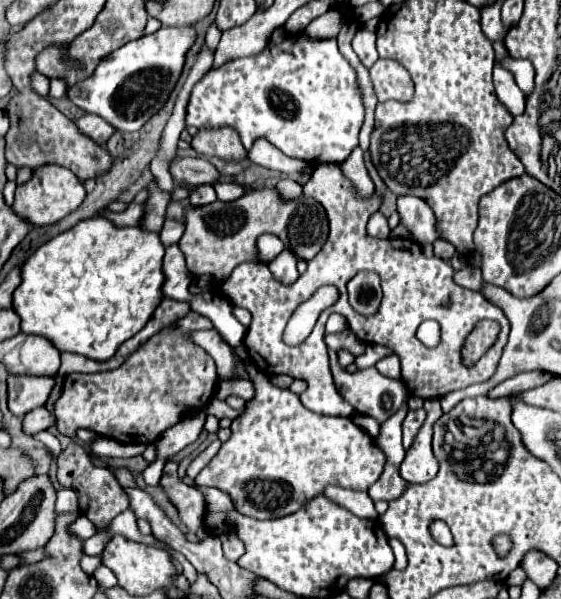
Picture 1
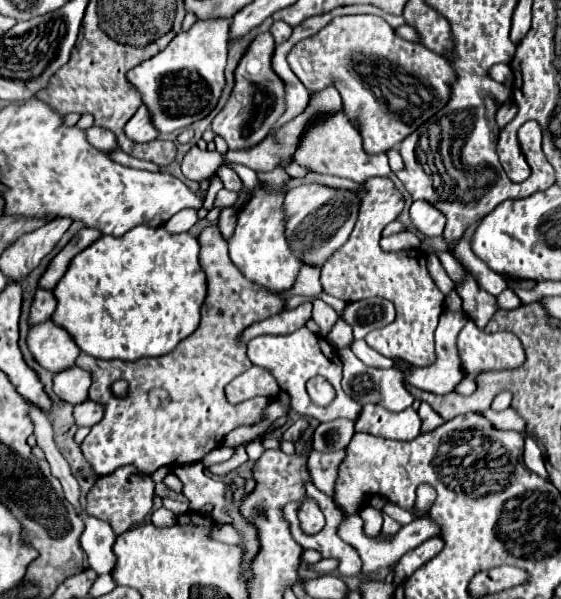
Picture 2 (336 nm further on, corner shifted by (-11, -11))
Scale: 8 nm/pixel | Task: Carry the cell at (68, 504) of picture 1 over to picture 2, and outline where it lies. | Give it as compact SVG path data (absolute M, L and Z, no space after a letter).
M85 516L85 532L81 536L81 546L87 554L89 566L97 574L109 574L115 566L115 554L113 544L117 540L117 534L113 528L93 516Z

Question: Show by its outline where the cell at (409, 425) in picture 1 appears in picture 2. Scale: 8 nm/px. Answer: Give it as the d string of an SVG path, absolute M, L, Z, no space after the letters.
M365 404L355 420L355 430L393 440L413 440L421 434L421 420L413 408L397 414L379 404Z

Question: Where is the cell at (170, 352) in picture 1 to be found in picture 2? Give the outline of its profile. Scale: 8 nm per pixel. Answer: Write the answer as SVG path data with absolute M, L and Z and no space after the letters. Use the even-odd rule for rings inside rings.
M217 226L205 228L203 234L199 236L199 242L201 242L199 258L201 258L203 270L207 272L209 292L207 292L207 300L203 304L203 320L201 320L197 332L193 332L187 340L183 340L183 344L179 344L179 348L175 348L175 352L169 352L167 356L159 356L155 360L137 360L132 363L123 362L123 360L95 360L87 354L81 354L75 362L79 368L85 368L93 374L89 398L97 400L99 404L105 406L103 420L91 428L91 432L87 434L87 438L81 444L85 458L91 462L93 470L99 476L107 476L127 464L133 464L141 472L153 474L161 466L173 466L173 464L181 466L181 464L199 462L211 450L221 446L225 436L231 430L235 430L237 426L253 426L253 424L261 422L263 410L271 402L271 398L255 396L237 406L231 406L225 400L223 388L235 376L239 376L241 372L251 368L251 362L245 354L247 346L239 342L243 330L255 322L261 322L261 320L285 310L285 300L279 294L259 286L243 276L243 272L231 262L229 252L227 252L227 242L223 240ZM117 380L125 380L129 384L125 398L119 398L111 392L111 386Z

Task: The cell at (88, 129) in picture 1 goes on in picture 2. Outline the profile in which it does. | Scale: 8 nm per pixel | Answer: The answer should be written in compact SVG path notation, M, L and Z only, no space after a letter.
M141 106L135 112L135 116L127 122L125 134L135 142L151 142L151 140L159 138L159 132L151 122L151 112L147 106Z

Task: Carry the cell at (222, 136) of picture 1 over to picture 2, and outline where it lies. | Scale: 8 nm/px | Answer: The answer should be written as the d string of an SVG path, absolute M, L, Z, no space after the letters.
M269 32L259 34L251 42L247 54L243 56L243 60L235 70L235 88L227 108L227 110L239 110L239 114L235 118L225 118L225 116L215 118L211 124L211 130L227 142L229 150L241 150L259 144L271 132L275 120L279 120L285 112L285 84L273 72L271 66L273 50L275 50L275 42Z

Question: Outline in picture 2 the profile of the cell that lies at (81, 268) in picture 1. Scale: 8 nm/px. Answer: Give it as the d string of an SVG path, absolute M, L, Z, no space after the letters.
M139 226L123 238L101 236L95 244L77 254L65 276L55 286L59 300L51 316L89 356L99 360L139 360L171 352L199 326L201 306L207 296L207 276L199 264L199 240L189 232L171 234L165 228Z

